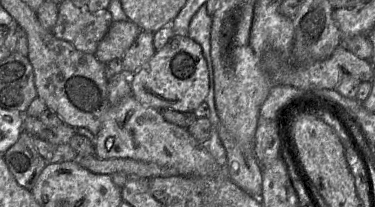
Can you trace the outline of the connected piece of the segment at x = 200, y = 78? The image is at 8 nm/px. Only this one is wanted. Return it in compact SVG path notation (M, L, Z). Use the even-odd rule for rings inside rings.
M174 36L136 73L130 76L132 96L157 110L194 112L209 91L208 68L201 46L188 36Z

